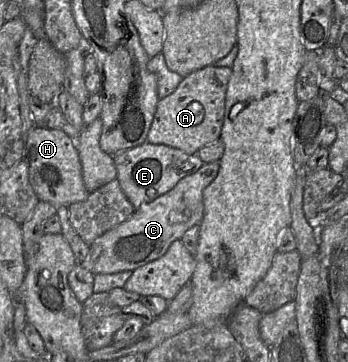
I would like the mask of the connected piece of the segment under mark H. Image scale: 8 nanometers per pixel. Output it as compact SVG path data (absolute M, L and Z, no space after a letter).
M36 125L25 136L25 157L29 163L29 181L39 200L54 207L68 207L72 203L84 201L90 192L82 174L82 165L75 140L64 131Z

